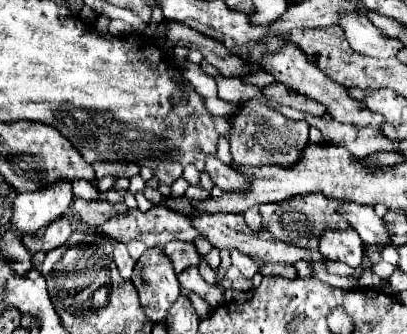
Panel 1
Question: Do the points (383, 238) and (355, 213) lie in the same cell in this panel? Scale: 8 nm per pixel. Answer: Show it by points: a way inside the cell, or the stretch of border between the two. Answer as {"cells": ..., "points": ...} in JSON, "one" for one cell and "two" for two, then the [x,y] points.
{"cells":"one","points":[[381,235]]}

